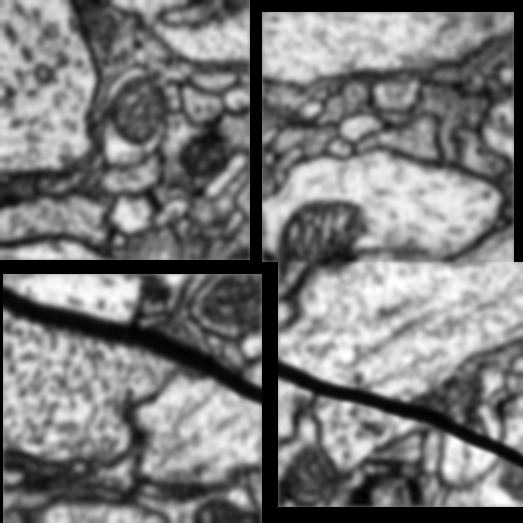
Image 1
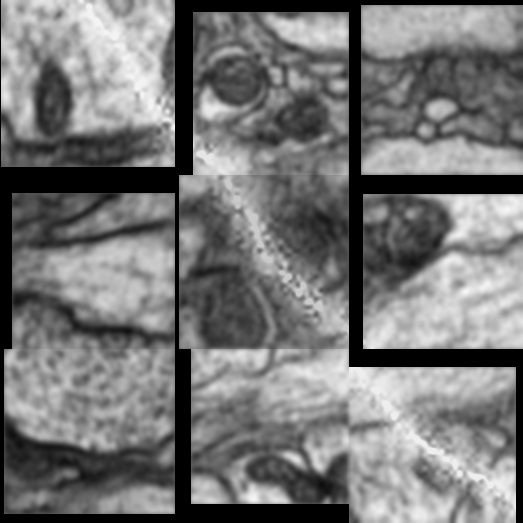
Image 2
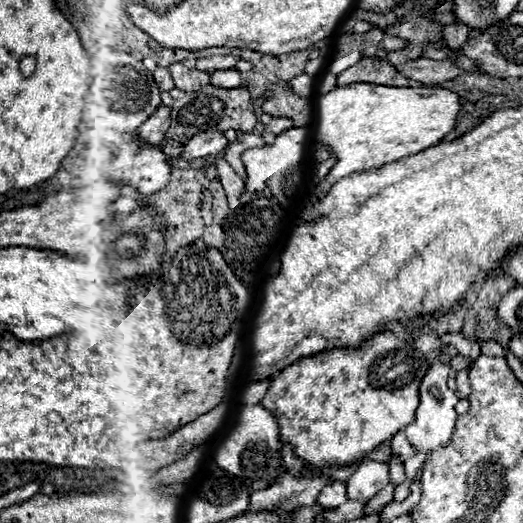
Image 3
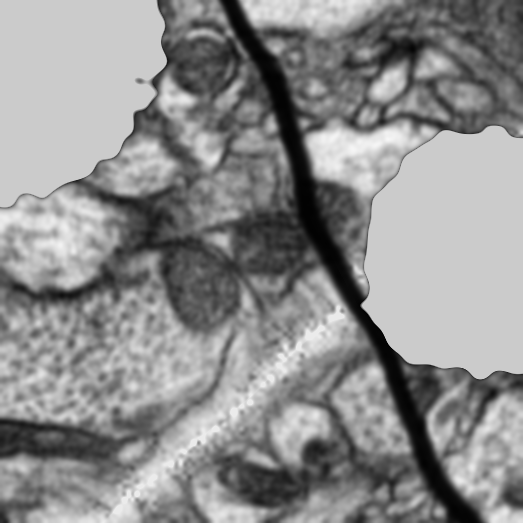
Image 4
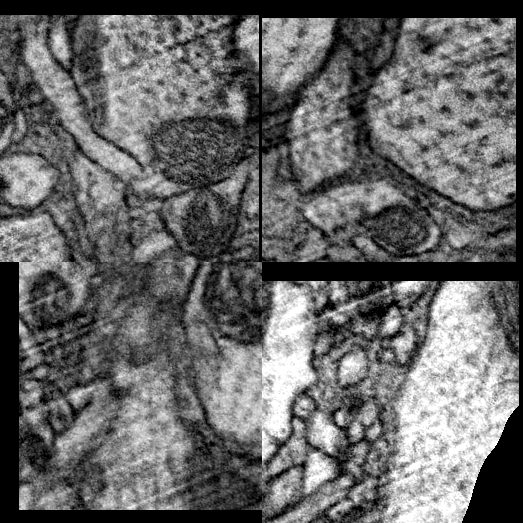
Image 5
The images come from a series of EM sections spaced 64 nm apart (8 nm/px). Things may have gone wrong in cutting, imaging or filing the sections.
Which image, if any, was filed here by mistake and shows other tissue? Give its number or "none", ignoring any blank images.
none

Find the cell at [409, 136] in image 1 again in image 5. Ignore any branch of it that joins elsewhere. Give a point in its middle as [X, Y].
[293, 452]

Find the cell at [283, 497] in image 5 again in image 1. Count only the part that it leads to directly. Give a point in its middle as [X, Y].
[479, 158]

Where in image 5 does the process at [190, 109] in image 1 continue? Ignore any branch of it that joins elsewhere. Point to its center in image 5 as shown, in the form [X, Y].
[407, 289]

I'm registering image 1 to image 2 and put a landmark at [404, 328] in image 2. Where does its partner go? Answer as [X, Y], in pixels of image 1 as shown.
[352, 315]

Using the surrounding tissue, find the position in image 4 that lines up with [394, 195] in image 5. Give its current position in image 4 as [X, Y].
[168, 83]

